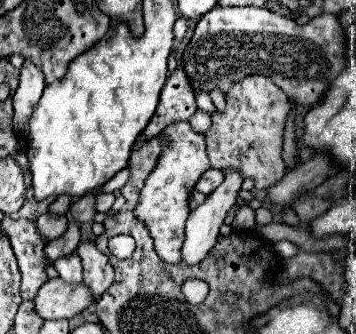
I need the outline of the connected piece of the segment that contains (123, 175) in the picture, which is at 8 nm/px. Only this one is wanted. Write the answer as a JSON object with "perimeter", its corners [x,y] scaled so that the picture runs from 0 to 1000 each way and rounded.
{"perimeter":[[[360,500],[331,515],[303,548],[281,560],[284,578],[315,578],[323,569],[337,569],[360,542],[365,530],[365,509]]]}

